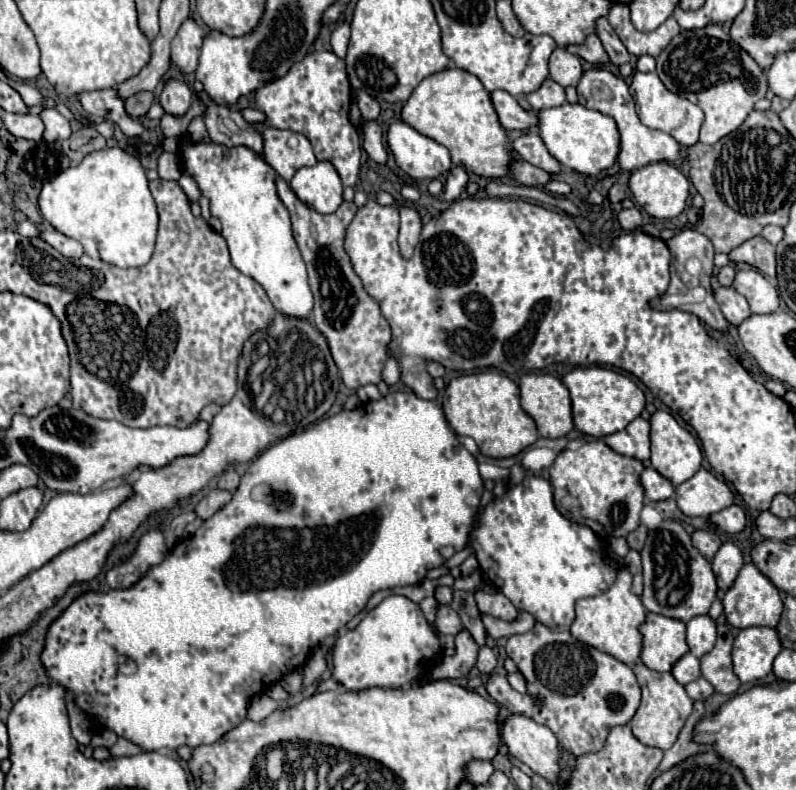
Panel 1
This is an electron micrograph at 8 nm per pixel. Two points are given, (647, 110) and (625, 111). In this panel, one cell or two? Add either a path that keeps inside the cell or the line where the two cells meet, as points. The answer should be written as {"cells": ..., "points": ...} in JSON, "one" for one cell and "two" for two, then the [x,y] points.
{"cells":"two","points":[[629,86],[640,121],[646,127],[650,127],[650,129],[669,133],[680,145]]}

